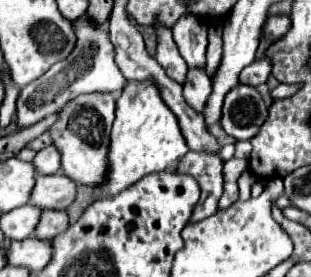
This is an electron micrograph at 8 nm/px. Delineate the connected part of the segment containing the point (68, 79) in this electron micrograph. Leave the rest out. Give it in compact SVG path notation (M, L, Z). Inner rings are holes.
M83 16L73 22L75 34L77 34L77 46L69 54L65 62L53 64L41 78L27 84L19 90L17 98L17 128L33 126L35 122L43 120L49 114L55 114L61 110L69 100L85 94L85 92L121 92L127 84L125 76L121 76L115 60L113 60L113 44L109 42L107 24L93 24L89 16Z

